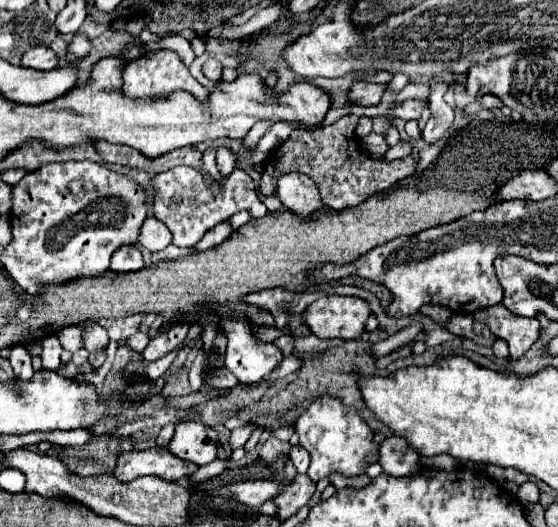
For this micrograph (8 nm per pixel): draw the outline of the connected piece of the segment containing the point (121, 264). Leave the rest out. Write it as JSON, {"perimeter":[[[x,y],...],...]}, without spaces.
{"perimeter":[[[121,246],[113,252],[111,270],[115,272],[135,272],[135,270],[141,270],[143,266],[145,266],[143,256],[137,246]]]}

